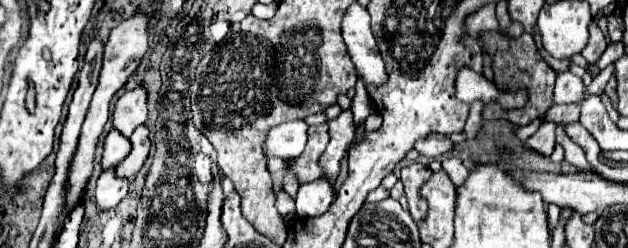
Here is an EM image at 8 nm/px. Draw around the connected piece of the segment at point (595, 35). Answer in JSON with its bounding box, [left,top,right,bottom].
[582,22,608,64]

